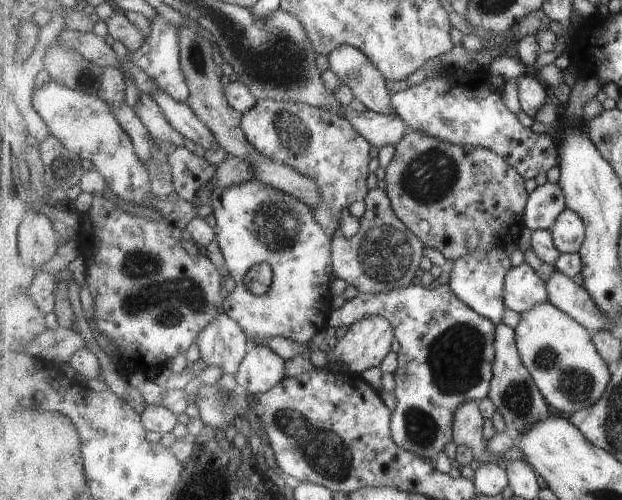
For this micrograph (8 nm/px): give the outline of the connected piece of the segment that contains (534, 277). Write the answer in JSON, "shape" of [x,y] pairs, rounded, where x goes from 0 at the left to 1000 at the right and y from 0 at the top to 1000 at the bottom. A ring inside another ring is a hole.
{"shape":[[[841,522],[822,534],[812,558],[812,610],[818,618],[838,628],[881,600],[881,570],[855,530]]]}

